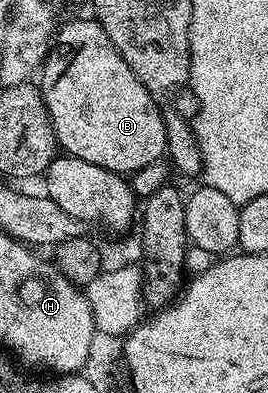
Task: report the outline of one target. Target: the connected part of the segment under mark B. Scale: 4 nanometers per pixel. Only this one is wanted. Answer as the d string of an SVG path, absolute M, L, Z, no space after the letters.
M95 19L69 21L60 26L50 48L49 56L40 70L39 88L45 109L51 119L51 127L57 136L57 144L68 156L87 159L95 167L103 167L112 173L132 175L139 167L155 163L166 156L165 119L162 106L149 94L147 87L135 79L135 71L123 63L123 55L107 39L107 31Z

